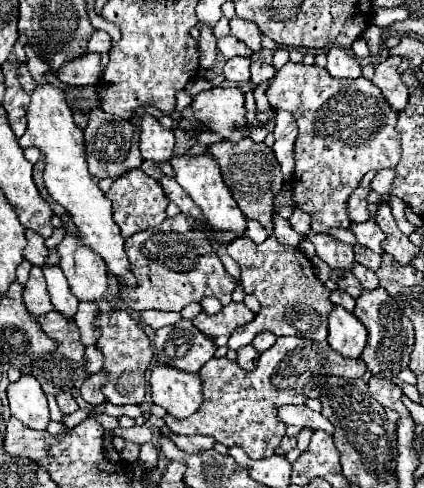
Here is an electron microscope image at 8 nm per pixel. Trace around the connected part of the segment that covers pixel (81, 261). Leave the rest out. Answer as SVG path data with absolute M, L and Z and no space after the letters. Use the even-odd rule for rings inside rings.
M64 234L56 246L60 268L68 278L70 290L78 300L98 300L108 286L108 274L102 258L74 234Z

